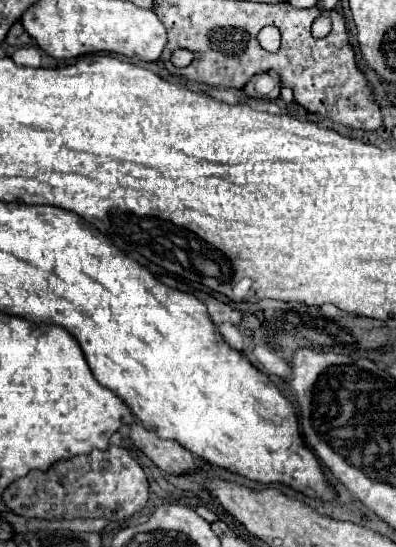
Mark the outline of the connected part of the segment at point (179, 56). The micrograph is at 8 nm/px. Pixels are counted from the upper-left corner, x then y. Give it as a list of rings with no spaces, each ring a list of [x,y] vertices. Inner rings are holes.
[[[179,49],[172,53],[171,61],[176,67],[183,68],[189,65],[194,57],[193,52],[187,49]]]

